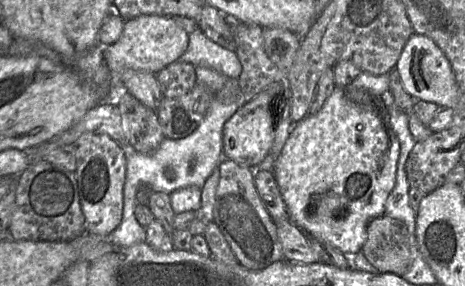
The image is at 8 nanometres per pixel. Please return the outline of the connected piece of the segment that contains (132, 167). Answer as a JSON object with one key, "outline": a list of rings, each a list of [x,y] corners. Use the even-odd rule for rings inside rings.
{"outline":[[[195,66],[197,83],[203,84],[213,95],[210,106],[200,125],[193,133],[182,139],[164,138],[158,149],[153,154],[142,154],[136,151],[130,144],[122,145],[126,156],[126,179],[123,188],[123,215],[119,226],[114,229],[106,239],[112,244],[122,247],[130,247],[137,243],[145,243],[146,228],[141,226],[135,218],[137,205],[136,194],[143,184],[148,185],[153,192],[170,194],[175,190],[196,186],[202,188],[207,178],[223,159],[223,128],[225,123],[245,102],[239,88],[239,99],[232,103],[223,103],[216,94],[229,81],[230,78],[214,69]],[[172,168],[175,175],[168,179],[164,170]]]}

